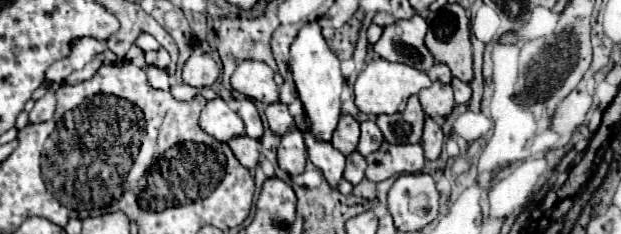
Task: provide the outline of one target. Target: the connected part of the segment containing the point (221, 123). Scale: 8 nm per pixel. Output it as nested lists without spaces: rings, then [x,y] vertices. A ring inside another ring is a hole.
[[[219,96],[207,102],[201,112],[199,126],[219,142],[229,142],[231,138],[245,134],[245,124],[239,114],[233,112]]]

